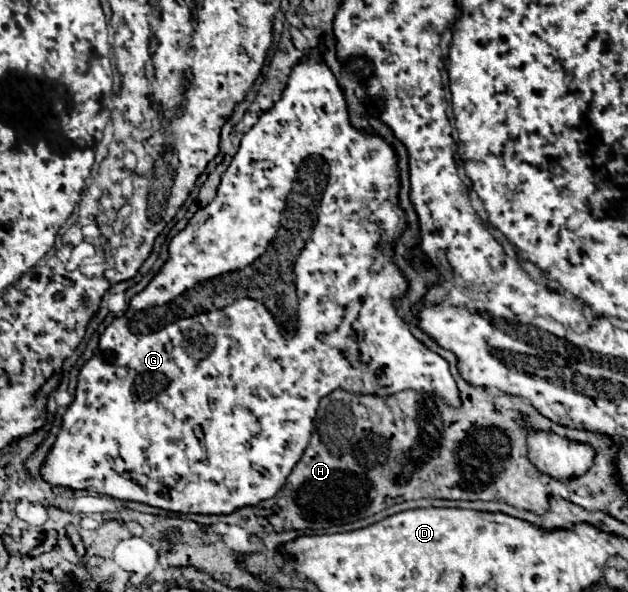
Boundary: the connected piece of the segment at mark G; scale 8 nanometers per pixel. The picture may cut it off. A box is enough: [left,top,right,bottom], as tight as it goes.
[40,45,462,515]

